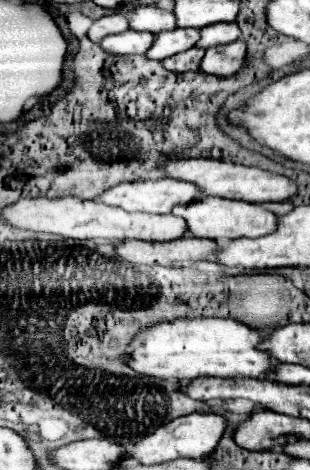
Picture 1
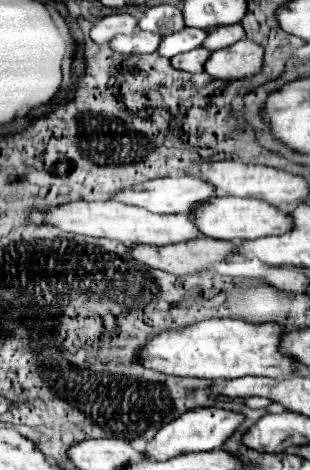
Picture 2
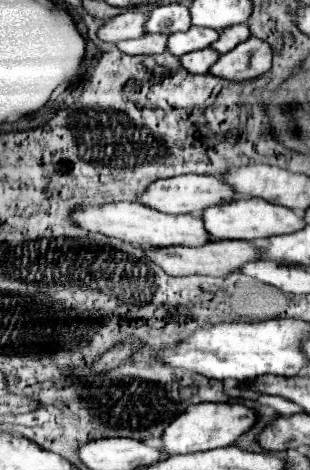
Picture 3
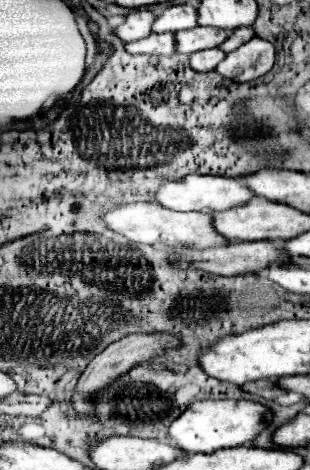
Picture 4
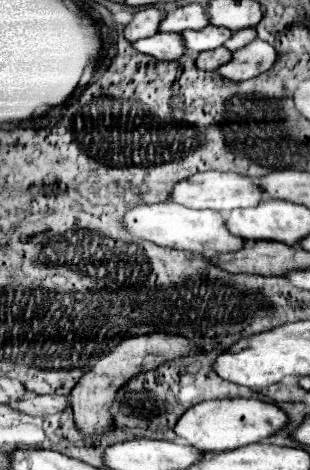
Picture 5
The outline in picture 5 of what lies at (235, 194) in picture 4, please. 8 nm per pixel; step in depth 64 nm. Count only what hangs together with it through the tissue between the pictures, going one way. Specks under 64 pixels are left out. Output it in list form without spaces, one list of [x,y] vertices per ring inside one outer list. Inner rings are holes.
[[[200,172],[194,174],[182,182],[178,182],[170,194],[168,194],[168,202],[174,204],[182,204],[188,208],[210,208],[210,210],[218,210],[218,212],[230,212],[234,208],[248,208],[248,206],[256,206],[262,200],[262,190],[258,188],[258,182],[240,174],[230,174],[230,172]]]

